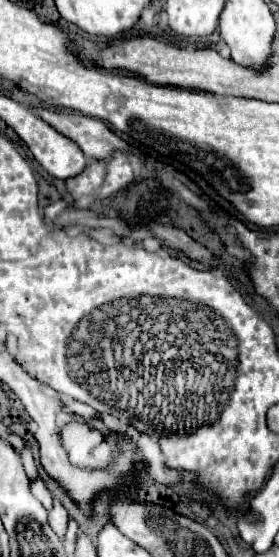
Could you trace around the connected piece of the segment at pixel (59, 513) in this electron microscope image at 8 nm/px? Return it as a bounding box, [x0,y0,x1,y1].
[49,500,69,540]

